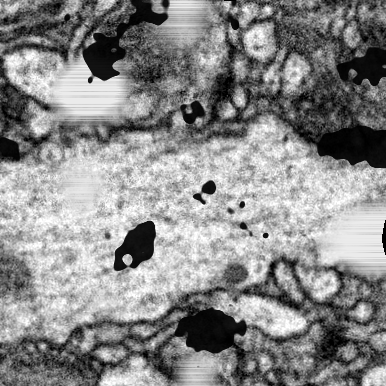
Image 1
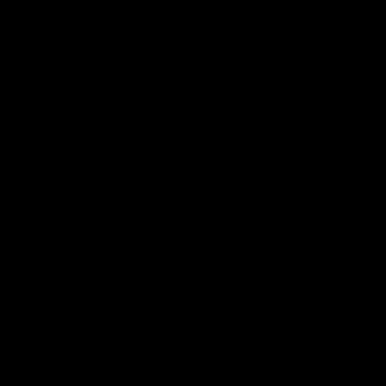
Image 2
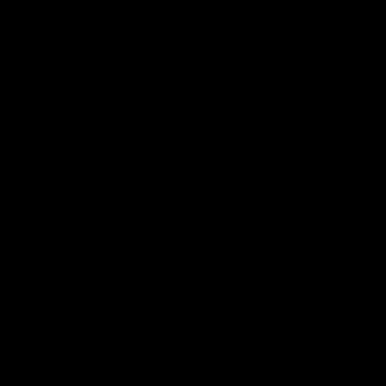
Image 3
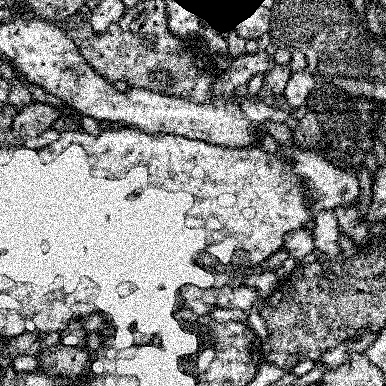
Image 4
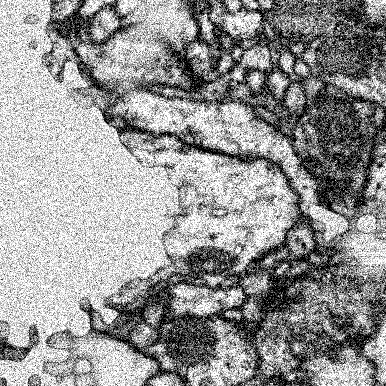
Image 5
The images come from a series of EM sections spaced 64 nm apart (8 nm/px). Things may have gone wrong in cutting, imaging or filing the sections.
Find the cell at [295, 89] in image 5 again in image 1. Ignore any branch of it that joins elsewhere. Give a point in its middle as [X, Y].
[297, 66]

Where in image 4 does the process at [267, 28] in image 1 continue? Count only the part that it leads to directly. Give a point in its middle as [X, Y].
[254, 21]

